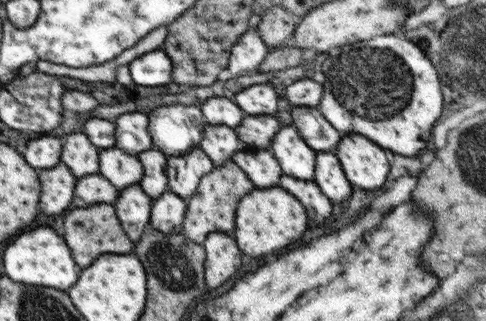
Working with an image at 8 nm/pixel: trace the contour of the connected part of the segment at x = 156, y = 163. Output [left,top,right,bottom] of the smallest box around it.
[136,148,169,199]

